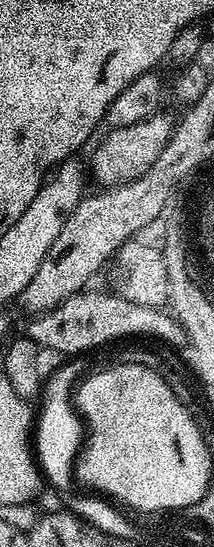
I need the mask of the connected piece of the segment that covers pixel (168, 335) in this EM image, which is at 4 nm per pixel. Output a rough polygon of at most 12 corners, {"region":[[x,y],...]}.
{"region":[[85,290],[33,315],[27,339],[64,358],[111,340],[185,343],[171,311]]}

